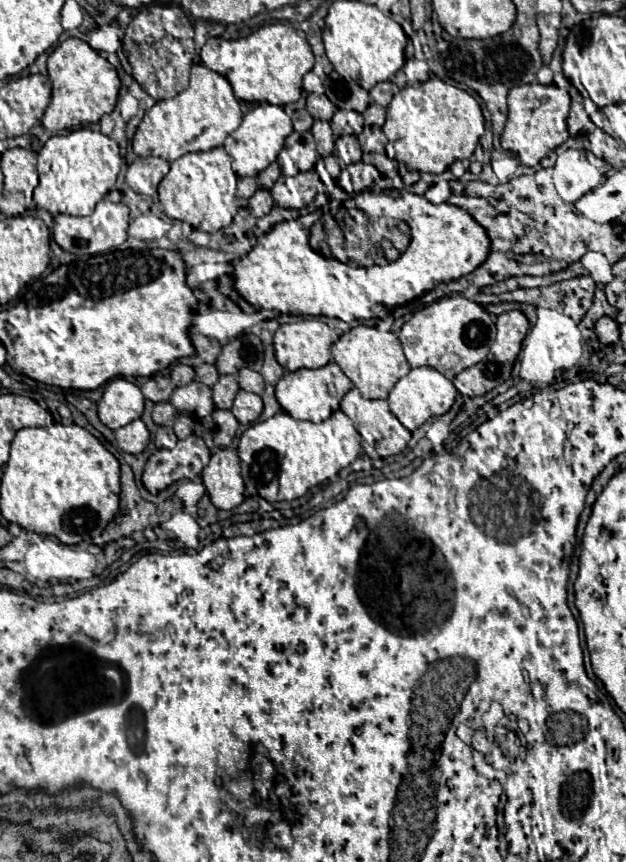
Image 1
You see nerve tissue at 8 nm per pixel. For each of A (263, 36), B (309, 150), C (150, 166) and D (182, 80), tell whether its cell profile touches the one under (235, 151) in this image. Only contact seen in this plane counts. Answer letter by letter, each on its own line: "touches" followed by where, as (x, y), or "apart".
A: touches (269, 103)
B: touches (283, 145)
C: apart
D: apart

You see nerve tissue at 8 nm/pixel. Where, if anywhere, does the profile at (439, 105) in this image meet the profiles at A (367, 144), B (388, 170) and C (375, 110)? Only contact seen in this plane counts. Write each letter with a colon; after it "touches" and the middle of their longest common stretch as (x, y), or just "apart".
A: touches (386, 138)
B: touches (390, 158)
C: touches (386, 116)

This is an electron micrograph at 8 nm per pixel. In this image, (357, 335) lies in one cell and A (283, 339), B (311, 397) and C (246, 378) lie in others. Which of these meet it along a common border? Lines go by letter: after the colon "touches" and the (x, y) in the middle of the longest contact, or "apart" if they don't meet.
A: touches (330, 347)
B: touches (343, 372)
C: apart

